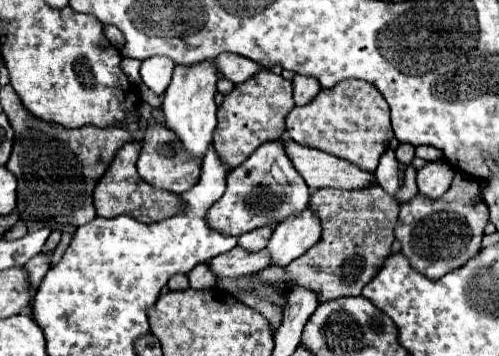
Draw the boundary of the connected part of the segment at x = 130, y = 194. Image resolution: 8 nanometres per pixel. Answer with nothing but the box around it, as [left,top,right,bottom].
[93,141,183,223]

